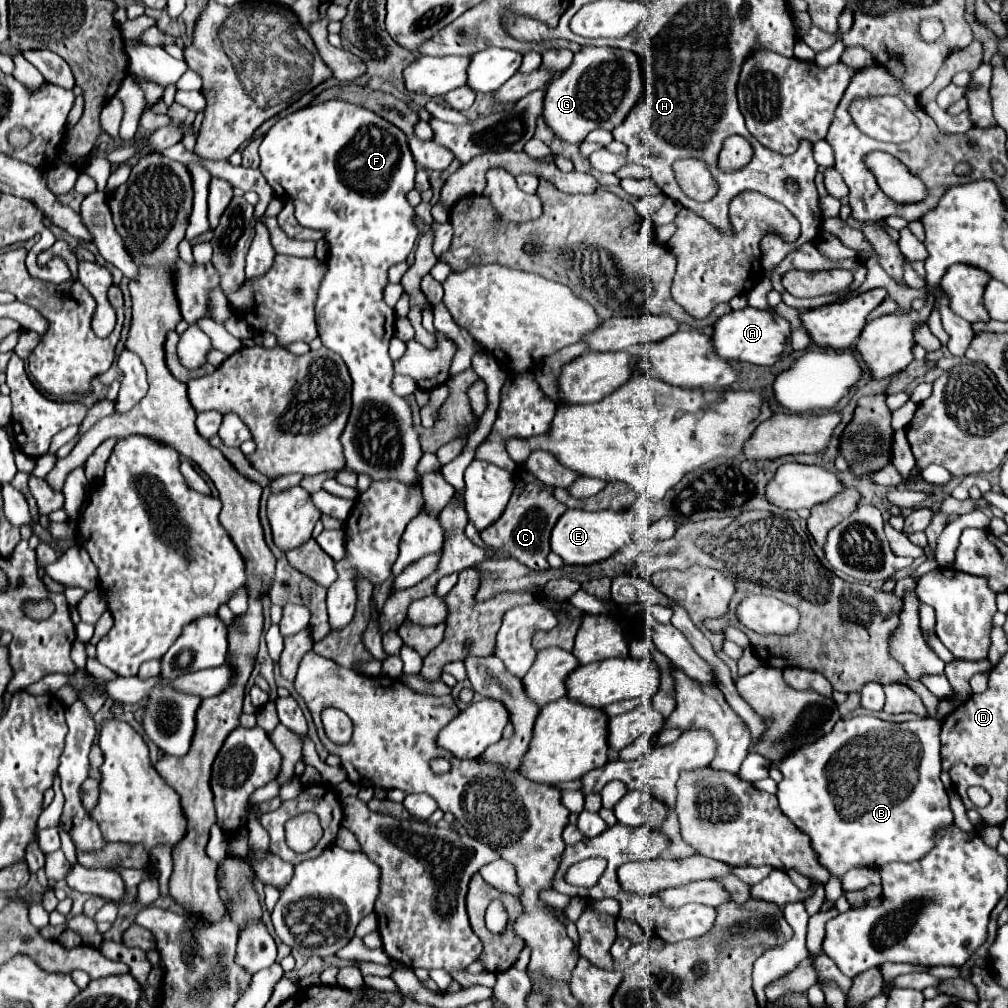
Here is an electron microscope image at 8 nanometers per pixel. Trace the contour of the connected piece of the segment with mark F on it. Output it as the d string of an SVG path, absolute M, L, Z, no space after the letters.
M334 99L308 105L282 117L264 135L260 159L260 171L276 197L288 199L296 207L298 223L322 231L330 243L330 255L326 259L328 269L318 287L314 311L324 347L336 351L344 359L352 377L352 411L342 431L346 467L356 475L368 475L372 481L394 479L408 485L420 485L420 475L416 471L422 457L420 435L414 429L410 405L392 391L394 367L388 355L388 343L394 337L396 315L394 309L382 301L382 291L388 283L386 271L410 255L418 237L414 209L406 203L406 193L414 187L416 173L408 137L380 115L354 103Z

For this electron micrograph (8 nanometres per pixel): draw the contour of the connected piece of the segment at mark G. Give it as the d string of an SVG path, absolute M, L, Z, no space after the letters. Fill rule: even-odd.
M582 47L570 67L548 83L542 117L550 129L568 143L580 143L592 129L612 131L642 97L642 73L636 53L610 47Z

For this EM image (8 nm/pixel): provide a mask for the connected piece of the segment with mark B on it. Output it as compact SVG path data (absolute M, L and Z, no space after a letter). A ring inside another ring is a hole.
M860 715L852 719L840 719L830 733L824 737L816 739L814 743L802 745L798 751L792 751L782 759L782 763L776 765L778 771L782 773L782 781L778 783L778 803L782 813L806 835L812 839L814 851L820 855L820 863L828 867L832 875L844 875L848 869L864 865L864 867L880 867L890 861L918 861L922 859L932 847L934 847L934 831L938 827L950 825L954 821L954 815L948 805L948 795L944 791L944 785L940 781L940 723L936 719L916 719L916 721L906 721L906 723L888 723L870 715Z

